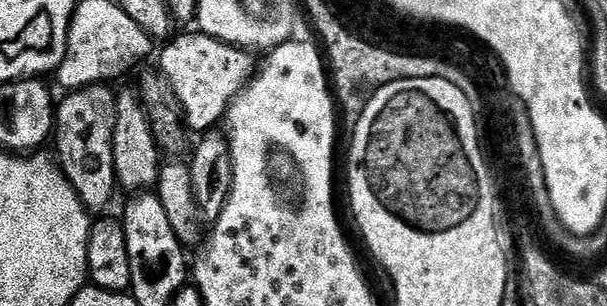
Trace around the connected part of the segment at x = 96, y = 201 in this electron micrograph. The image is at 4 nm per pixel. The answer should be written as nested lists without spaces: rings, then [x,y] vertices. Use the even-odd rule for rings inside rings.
[[[91,84],[69,91],[64,101],[54,108],[55,159],[60,171],[74,186],[82,206],[90,214],[104,214],[118,193],[114,170],[114,118],[116,117],[116,92],[108,84]]]

